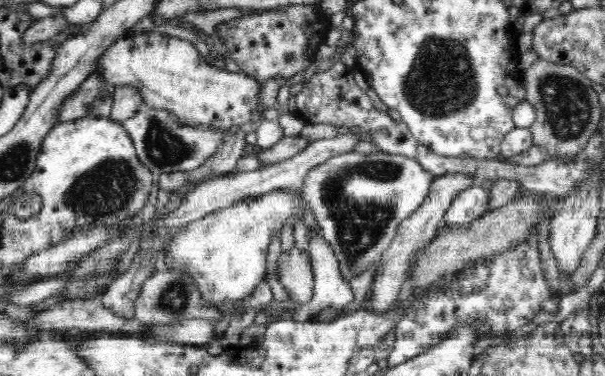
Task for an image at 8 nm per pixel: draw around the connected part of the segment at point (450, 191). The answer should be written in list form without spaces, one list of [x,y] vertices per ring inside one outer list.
[[[453,173],[436,176],[429,188],[427,197],[424,197],[423,203],[415,210],[413,215],[405,218],[399,225],[397,233],[389,245],[389,249],[383,253],[381,265],[378,267],[373,284],[373,295],[364,303],[369,312],[373,314],[386,313],[395,303],[403,283],[408,278],[410,263],[418,252],[426,247],[433,238],[439,233],[441,227],[446,225],[444,220],[447,208],[450,203],[465,189],[470,188],[474,179],[466,173]]]

